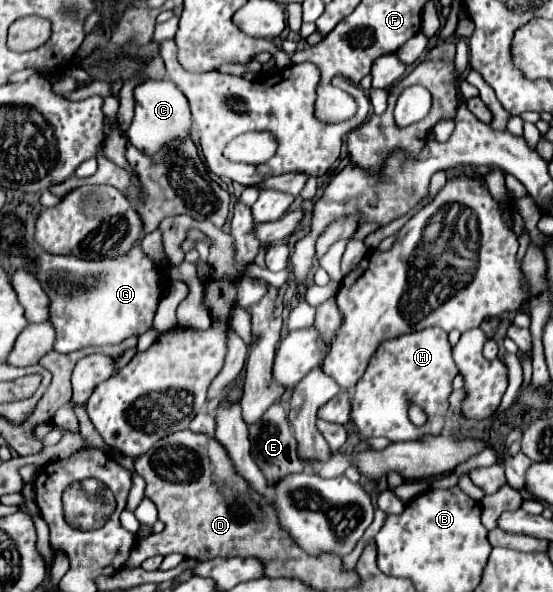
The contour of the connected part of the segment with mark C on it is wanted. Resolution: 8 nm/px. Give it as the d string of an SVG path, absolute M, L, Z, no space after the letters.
M146 78L134 88L134 100L136 100L134 120L126 136L138 150L152 154L156 152L156 148L162 148L166 142L192 134L192 118L190 118L188 100L172 82Z

